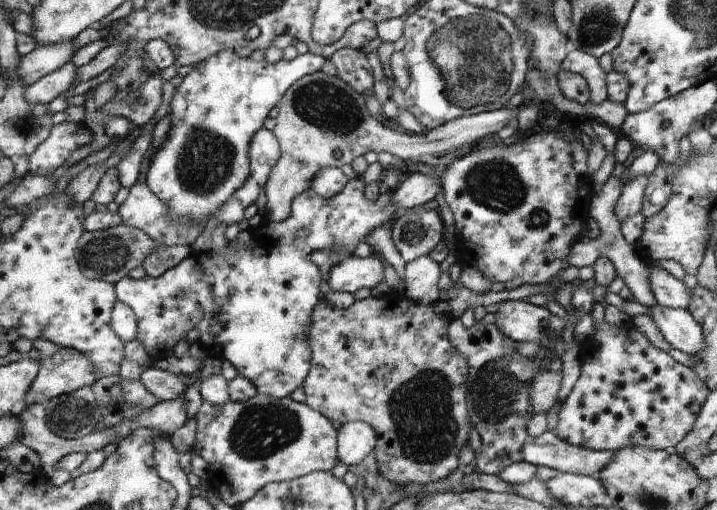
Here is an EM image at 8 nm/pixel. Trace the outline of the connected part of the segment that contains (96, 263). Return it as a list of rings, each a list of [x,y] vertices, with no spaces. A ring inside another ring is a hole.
[[[119,225],[112,229],[86,231],[78,242],[77,258],[81,271],[86,277],[112,283],[114,286],[129,272],[142,265],[143,259],[159,245],[142,230]]]

